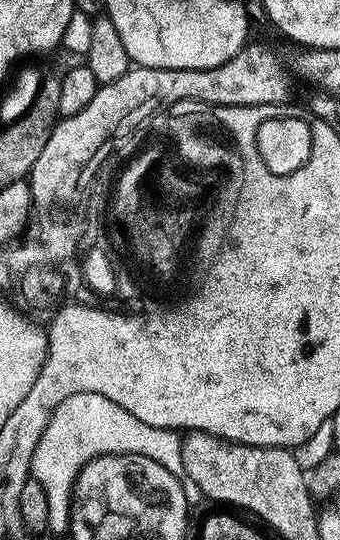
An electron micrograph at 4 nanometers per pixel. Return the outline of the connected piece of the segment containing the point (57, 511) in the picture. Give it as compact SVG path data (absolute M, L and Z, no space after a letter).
M80 393L71 395L53 413L47 431L43 431L43 439L39 439L39 447L35 447L32 476L43 485L47 495L49 520L70 520L73 511L73 488L85 467L97 457L109 455L143 455L147 459L155 459L159 467L167 467L171 475L181 478L183 495L187 503L200 505L202 493L194 480L185 476L183 467L182 434L172 429L151 427L147 423L135 419L128 411L123 411L119 403L111 403L111 399L103 399L103 395Z

